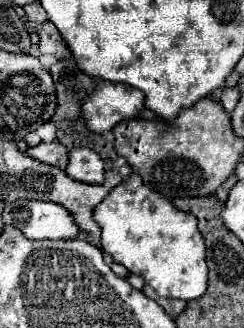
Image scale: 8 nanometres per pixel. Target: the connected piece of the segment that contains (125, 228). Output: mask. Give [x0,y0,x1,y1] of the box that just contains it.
[96,172,208,302]

